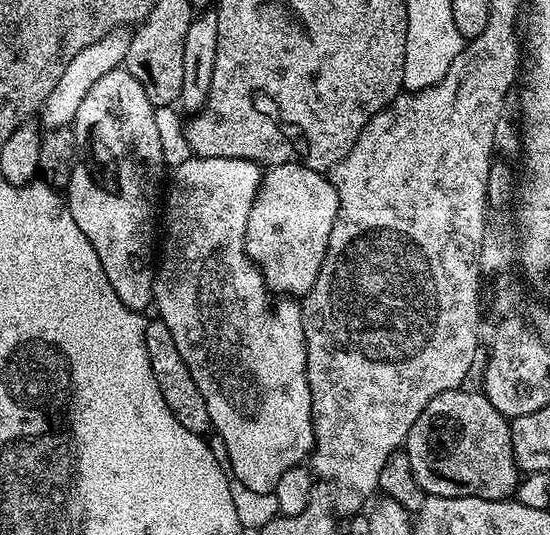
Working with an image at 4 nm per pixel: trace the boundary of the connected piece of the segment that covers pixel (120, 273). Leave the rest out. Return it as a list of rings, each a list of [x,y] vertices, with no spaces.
[[[121,66],[110,70],[110,74],[102,74],[102,78],[98,78],[98,82],[94,82],[94,86],[90,86],[90,90],[86,90],[86,98],[82,98],[82,106],[78,106],[78,114],[74,121],[74,131],[76,133],[76,143],[79,151],[82,153],[82,166],[72,169],[72,177],[66,189],[66,203],[70,214],[74,218],[74,222],[78,222],[78,230],[82,230],[82,234],[86,234],[90,238],[90,246],[94,246],[94,254],[98,254],[98,262],[102,262],[102,270],[106,270],[106,278],[110,278],[110,286],[114,286],[114,294],[118,294],[118,298],[122,298],[122,302],[130,310],[143,313],[144,307],[153,303],[154,297],[152,291],[156,285],[156,269],[157,265],[148,255],[152,252],[152,239],[157,239],[158,228],[152,223],[157,223],[158,208],[156,212],[156,203],[161,203],[162,188],[160,192],[160,175],[166,172],[166,165],[163,160],[163,152],[161,139],[158,138],[158,129],[155,125],[155,112],[150,98],[146,98],[146,90],[142,90],[142,86],[138,86],[138,82],[132,77],[127,68]]]

